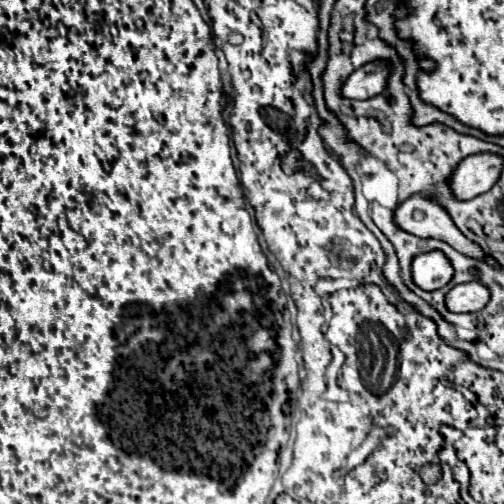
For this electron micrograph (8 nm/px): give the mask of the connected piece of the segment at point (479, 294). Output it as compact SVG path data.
M468 282L468 284L458 284L452 290L446 292L446 308L450 312L478 312L482 310L490 300L488 288L484 284Z

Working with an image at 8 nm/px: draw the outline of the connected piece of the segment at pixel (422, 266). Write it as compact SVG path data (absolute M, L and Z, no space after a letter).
M426 252L412 262L412 280L418 288L432 292L444 288L452 278L452 266L442 252Z

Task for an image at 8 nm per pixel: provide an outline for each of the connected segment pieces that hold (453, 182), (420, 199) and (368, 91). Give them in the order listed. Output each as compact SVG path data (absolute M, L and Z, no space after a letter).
M474 154L464 158L446 180L456 200L472 200L488 192L500 176L502 160L494 154Z
M412 196L402 202L394 212L394 224L418 238L444 240L466 256L484 256L484 252L480 252L474 242L462 236L444 208L440 208L440 204L436 204L434 200L424 200L424 196Z
M366 64L352 72L340 88L340 96L348 100L366 100L384 90L390 68L386 64Z

